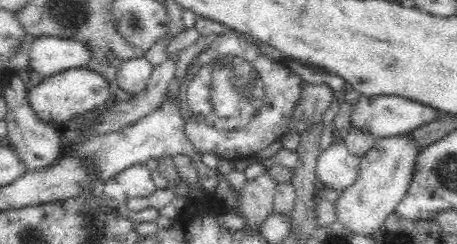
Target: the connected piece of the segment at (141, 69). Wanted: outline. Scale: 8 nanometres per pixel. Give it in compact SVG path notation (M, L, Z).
M144 57L125 60L118 69L115 85L122 96L139 93L149 81L152 64Z

